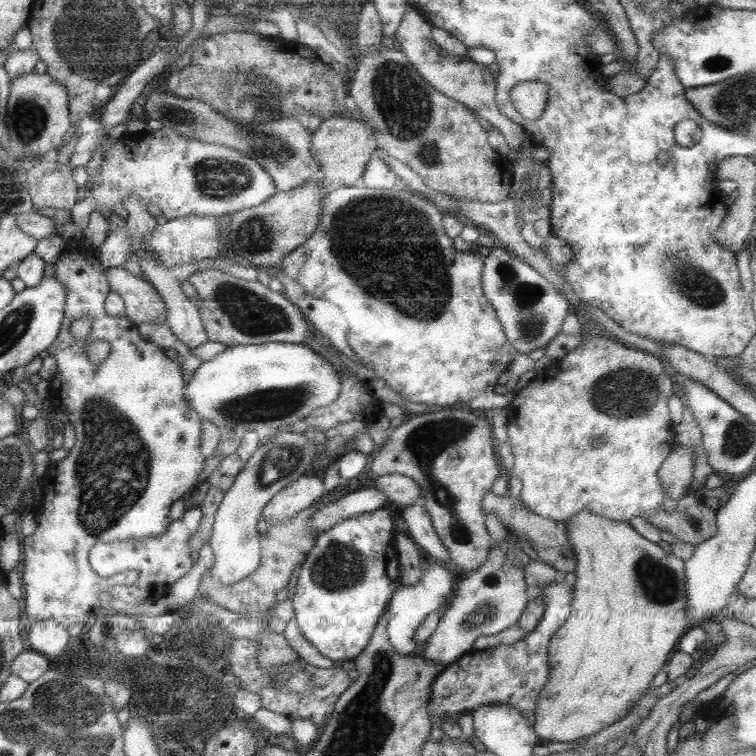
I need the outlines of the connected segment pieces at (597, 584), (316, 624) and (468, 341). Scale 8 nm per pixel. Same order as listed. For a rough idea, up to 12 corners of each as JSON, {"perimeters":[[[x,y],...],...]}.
{"perimeters":[[[564,520],[568,618],[539,740],[627,714],[685,632],[684,562],[627,522]],[[389,511],[314,538],[289,598],[326,659],[354,659],[401,586]],[[337,188],[279,268],[407,402],[507,408],[482,259]]]}

